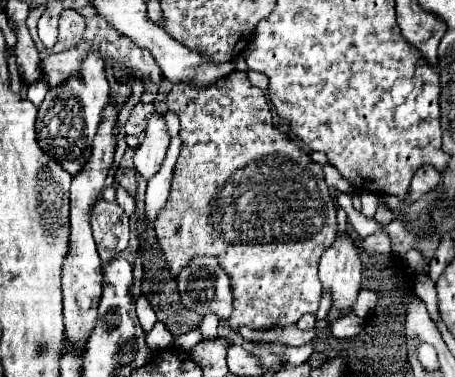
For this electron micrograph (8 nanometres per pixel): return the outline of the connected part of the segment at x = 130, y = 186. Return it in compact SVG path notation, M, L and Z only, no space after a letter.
M121 169L117 173L117 179L121 183L121 187L129 193L129 195L137 195L137 173L133 169Z

